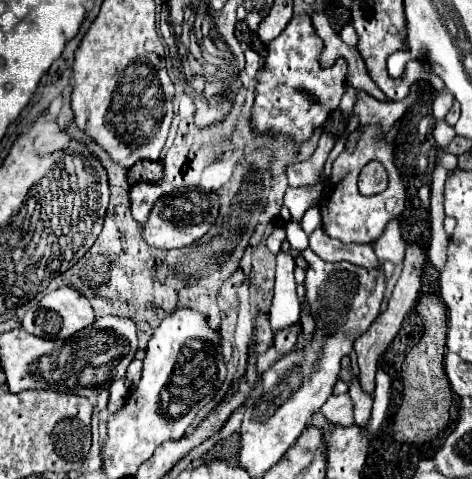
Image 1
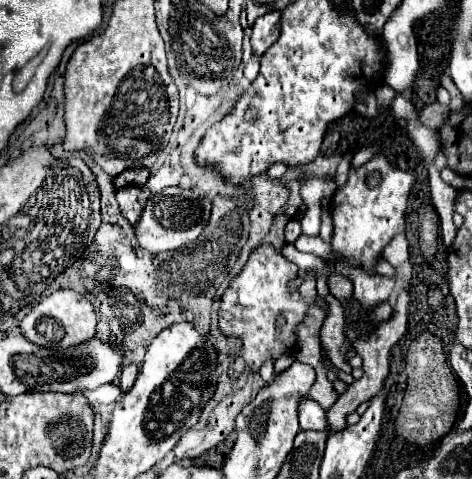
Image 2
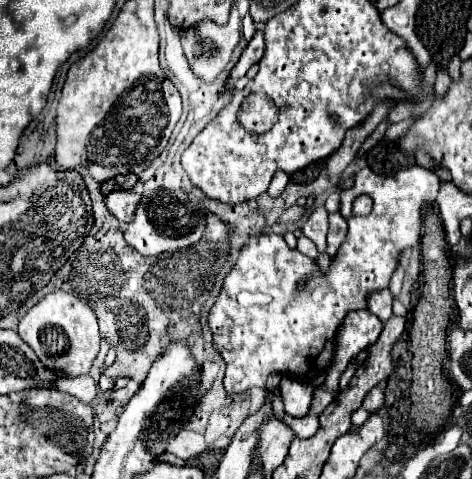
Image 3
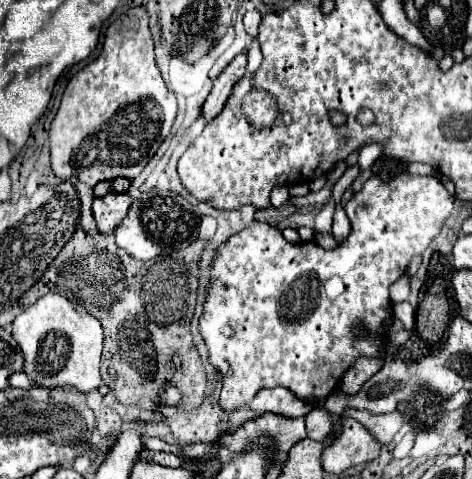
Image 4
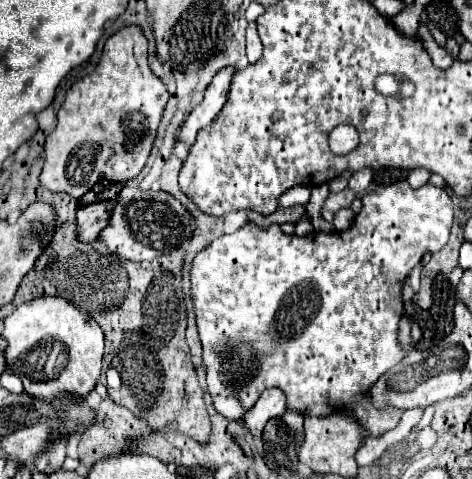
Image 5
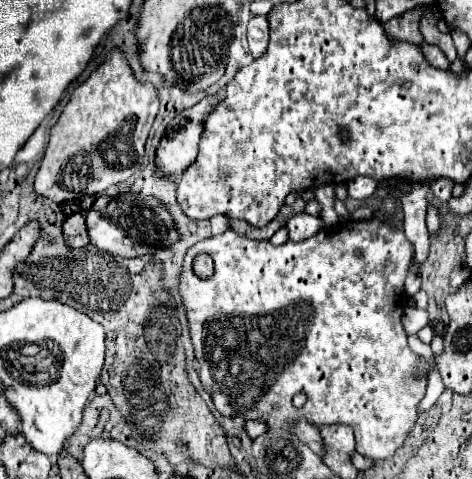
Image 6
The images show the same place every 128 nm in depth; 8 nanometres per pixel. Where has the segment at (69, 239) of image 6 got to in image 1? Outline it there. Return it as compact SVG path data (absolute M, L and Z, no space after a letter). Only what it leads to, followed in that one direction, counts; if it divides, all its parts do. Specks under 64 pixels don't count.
M140 182L130 186L130 202L132 202L132 216L140 224L144 224L152 212L152 206L162 196L160 184L154 182Z

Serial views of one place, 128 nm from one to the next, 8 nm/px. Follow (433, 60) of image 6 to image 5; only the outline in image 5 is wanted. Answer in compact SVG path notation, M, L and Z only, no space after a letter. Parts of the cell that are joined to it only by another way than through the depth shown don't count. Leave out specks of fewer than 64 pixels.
M422 20L420 26L418 26L418 38L422 40L424 48L428 50L430 58L434 60L434 64L436 64L438 68L450 68L450 66L452 66L452 62L454 62L452 56L450 56L444 48L440 48L440 46L434 42L434 38L432 38L428 26L426 26L426 20Z

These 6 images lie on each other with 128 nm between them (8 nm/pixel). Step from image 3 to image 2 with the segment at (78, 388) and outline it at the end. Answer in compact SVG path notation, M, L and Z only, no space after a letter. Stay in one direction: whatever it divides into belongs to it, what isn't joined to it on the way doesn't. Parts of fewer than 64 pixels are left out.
M104 384L104 386L96 388L96 390L86 390L84 394L86 394L89 403L94 408L97 408L99 405L108 405L116 402L122 392L114 384Z

